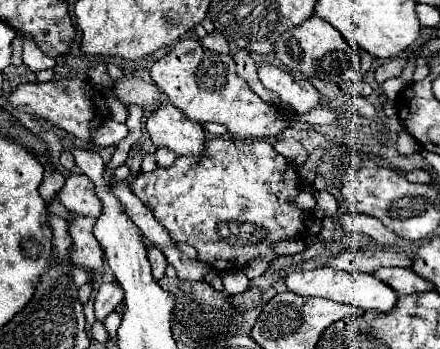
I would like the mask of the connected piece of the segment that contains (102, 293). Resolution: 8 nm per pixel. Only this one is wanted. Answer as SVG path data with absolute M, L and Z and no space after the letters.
M117 281L101 283L95 295L95 317L97 321L103 321L119 303L123 303L123 291Z

